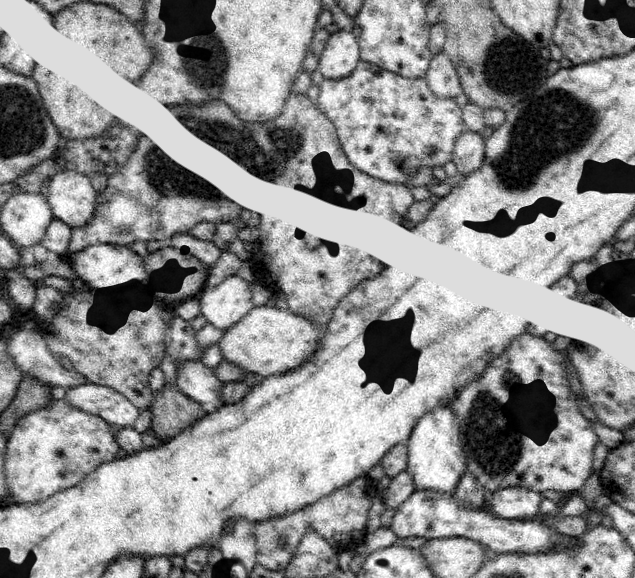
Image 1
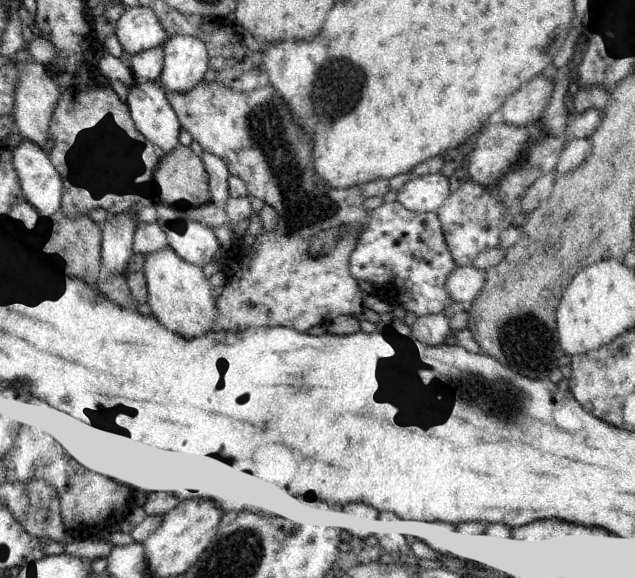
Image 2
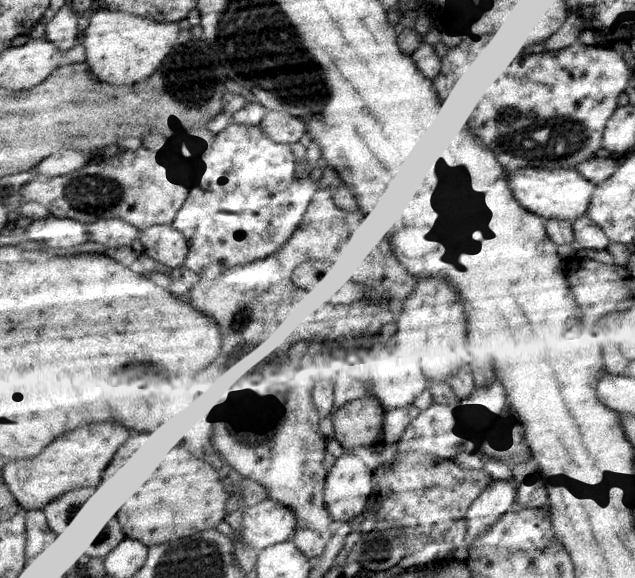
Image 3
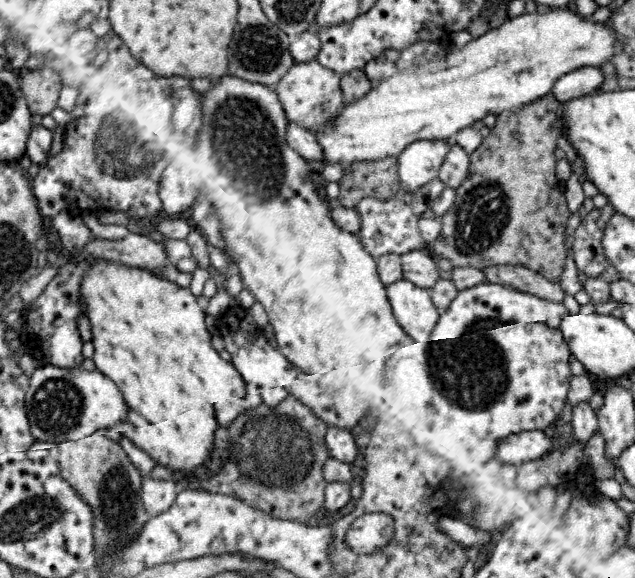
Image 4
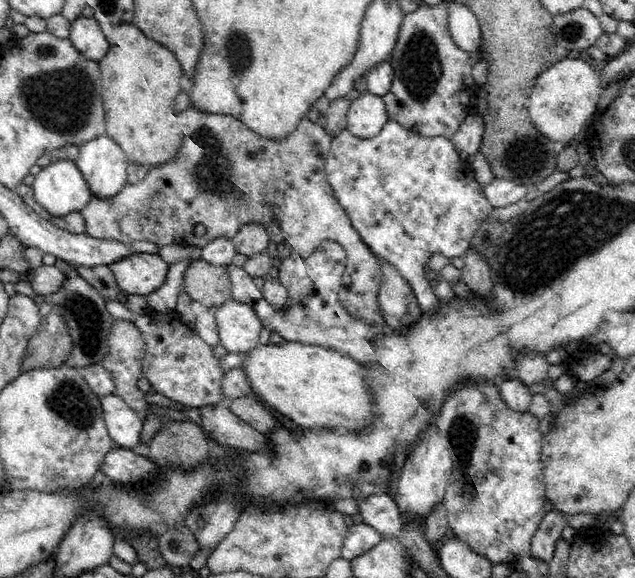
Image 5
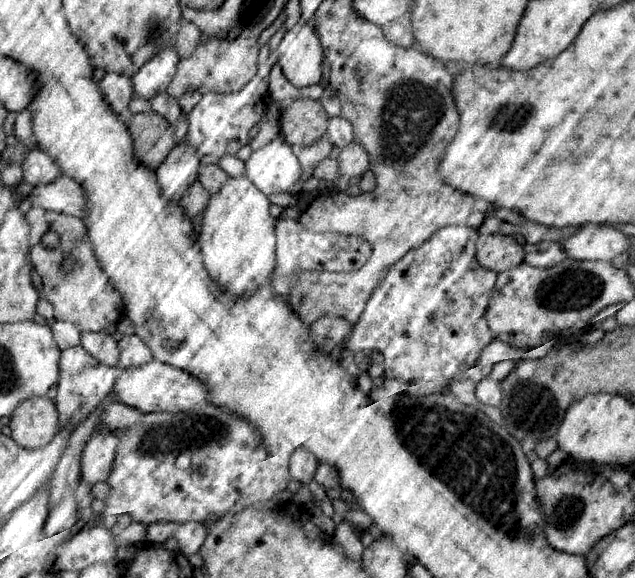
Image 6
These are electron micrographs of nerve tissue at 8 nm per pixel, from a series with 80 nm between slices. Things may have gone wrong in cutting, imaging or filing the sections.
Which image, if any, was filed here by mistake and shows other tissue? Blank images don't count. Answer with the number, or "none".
4

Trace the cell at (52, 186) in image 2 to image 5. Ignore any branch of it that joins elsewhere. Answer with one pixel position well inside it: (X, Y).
(125, 427)

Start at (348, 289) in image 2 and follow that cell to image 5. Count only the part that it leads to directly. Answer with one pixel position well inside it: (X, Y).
(222, 181)

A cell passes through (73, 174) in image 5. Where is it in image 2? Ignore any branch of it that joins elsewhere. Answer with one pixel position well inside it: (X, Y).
(138, 30)

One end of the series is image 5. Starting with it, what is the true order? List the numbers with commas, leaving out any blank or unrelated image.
5, 6, 3, 1, 2

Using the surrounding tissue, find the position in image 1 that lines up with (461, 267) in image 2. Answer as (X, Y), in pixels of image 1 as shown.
(424, 77)

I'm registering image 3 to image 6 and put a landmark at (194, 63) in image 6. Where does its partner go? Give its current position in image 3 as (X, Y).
(456, 498)

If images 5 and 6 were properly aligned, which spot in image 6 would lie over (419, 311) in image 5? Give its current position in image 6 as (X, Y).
(326, 357)

